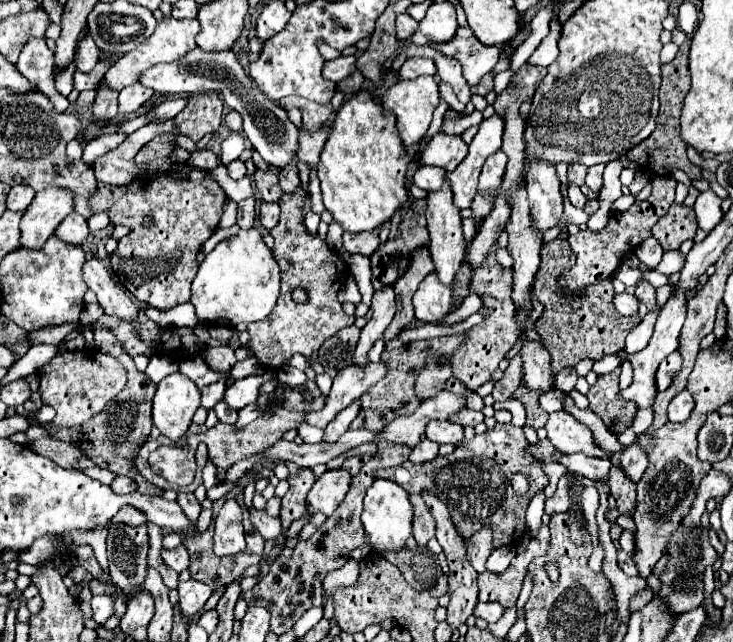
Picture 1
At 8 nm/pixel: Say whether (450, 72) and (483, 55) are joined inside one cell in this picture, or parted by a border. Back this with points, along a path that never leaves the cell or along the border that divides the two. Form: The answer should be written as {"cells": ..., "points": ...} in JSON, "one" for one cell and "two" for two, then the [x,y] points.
{"cells":"two","points":[[428,45],[447,56],[456,58],[461,63],[463,78],[465,78],[467,84],[472,89]]}

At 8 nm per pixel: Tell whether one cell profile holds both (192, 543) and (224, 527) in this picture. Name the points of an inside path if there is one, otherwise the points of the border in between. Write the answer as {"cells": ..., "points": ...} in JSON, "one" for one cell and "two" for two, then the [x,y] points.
{"cells":"two","points":[[214,535],[212,539],[214,544],[213,552],[217,556],[234,556],[235,554],[241,553],[246,548]]}

